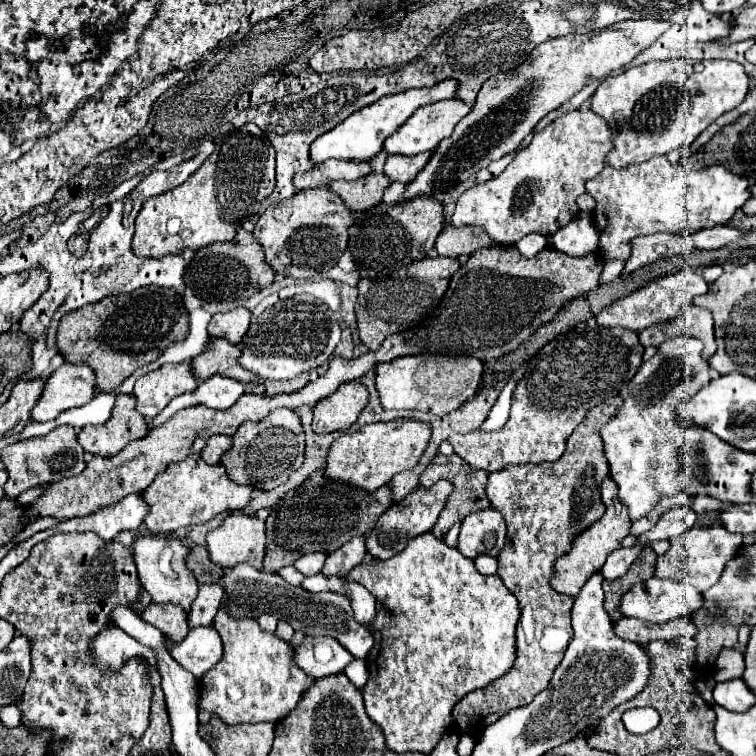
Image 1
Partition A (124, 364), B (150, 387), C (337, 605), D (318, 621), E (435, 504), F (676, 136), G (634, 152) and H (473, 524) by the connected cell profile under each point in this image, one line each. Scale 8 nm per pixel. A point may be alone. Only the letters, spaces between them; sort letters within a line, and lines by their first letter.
A
B
C D
E
F G
H

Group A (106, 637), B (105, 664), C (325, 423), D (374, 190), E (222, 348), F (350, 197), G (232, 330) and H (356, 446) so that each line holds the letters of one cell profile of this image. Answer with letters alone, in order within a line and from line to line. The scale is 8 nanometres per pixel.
A B
C
D F
E
G
H

